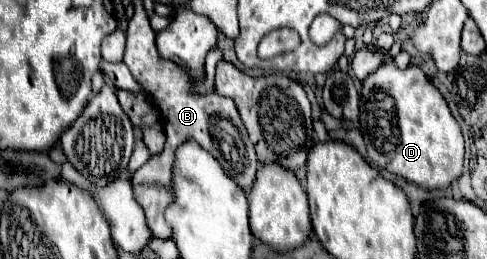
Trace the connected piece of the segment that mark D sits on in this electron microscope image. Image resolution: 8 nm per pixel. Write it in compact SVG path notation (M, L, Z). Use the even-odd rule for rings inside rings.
M393 62L381 64L363 80L361 134L369 158L381 170L397 174L423 190L447 188L463 174L463 134L439 90L417 68L399 70Z

